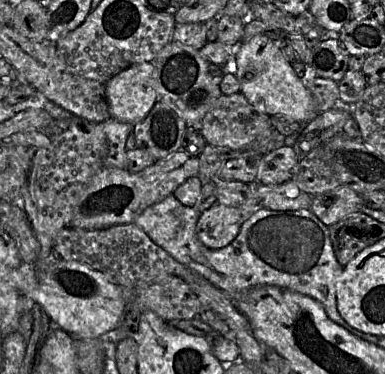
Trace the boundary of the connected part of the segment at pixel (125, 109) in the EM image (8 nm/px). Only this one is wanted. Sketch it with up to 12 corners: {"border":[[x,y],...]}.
{"border":[[134,64],[105,90],[111,118],[134,125],[157,102],[155,67]]}

